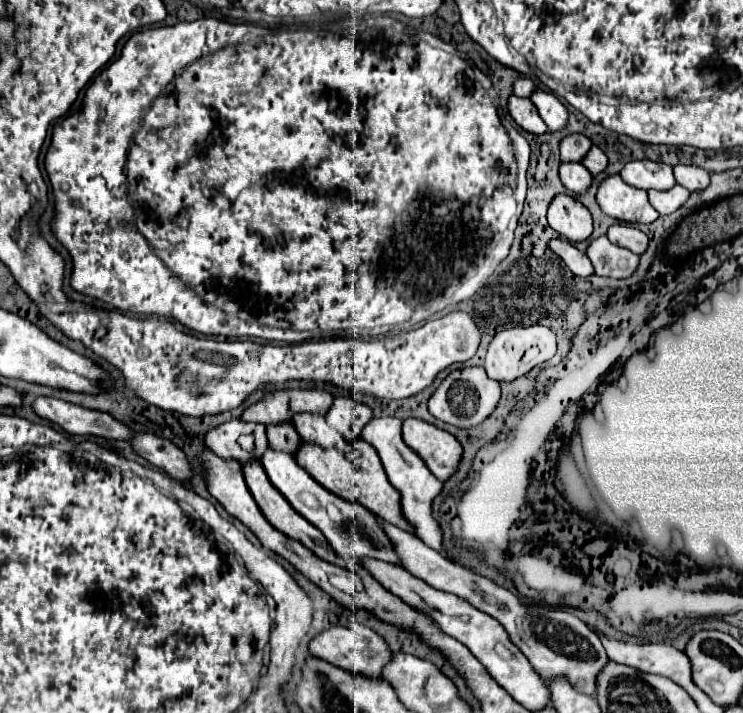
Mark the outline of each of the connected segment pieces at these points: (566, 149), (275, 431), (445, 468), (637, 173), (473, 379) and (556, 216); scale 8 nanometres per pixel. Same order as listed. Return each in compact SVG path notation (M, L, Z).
M570 134L564 136L560 142L560 156L562 162L580 162L584 158L584 154L588 152L588 148L592 146L590 138L586 138L584 134Z
M284 420L278 424L268 424L266 434L268 434L268 442L272 448L282 448L290 454L296 452L296 444L300 442L300 436L290 420Z
M406 418L402 422L402 436L438 480L444 482L454 474L462 456L462 446L452 434L422 418Z
M632 160L628 162L622 172L622 180L634 188L656 188L656 190L668 190L672 184L676 184L672 176L672 168L662 162L652 162L652 160Z
M466 366L460 370L452 370L440 386L428 398L428 410L442 422L454 424L458 428L470 428L480 424L498 404L500 400L500 384L490 380L482 366Z
M556 194L548 206L548 224L570 242L586 240L592 234L592 216L588 208L568 196L568 194Z

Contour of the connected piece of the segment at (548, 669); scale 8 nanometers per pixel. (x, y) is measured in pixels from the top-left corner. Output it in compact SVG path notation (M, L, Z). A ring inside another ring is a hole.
M374 514L374 518L376 518L378 526L384 530L384 534L388 536L388 540L392 542L392 548L398 554L400 564L410 574L418 576L420 580L424 580L426 584L430 584L436 590L444 590L444 592L464 598L466 602L470 602L478 610L500 620L500 624L504 624L506 632L510 634L510 640L526 654L532 668L544 680L566 678L572 684L572 688L576 688L578 692L588 694L588 696L596 696L598 674L606 668L610 658L608 658L598 634L592 632L578 616L574 616L572 612L550 610L550 608L540 608L540 606L528 608L528 606L520 604L520 600L512 592L474 574L472 570L466 570L466 568L446 560L436 550L428 548L418 536L414 536L394 524L388 524L386 520L382 520L376 514Z

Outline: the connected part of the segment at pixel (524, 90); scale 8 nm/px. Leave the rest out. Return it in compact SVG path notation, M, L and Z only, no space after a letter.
M518 76L516 80L514 80L514 94L516 96L528 96L528 92L532 92L532 88L534 88L534 82L528 78L528 76Z

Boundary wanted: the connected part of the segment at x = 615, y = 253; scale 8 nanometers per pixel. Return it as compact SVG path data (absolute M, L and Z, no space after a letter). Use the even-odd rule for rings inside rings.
M606 236L594 238L586 248L586 256L598 276L628 278L638 266L638 256L634 252L612 244Z

